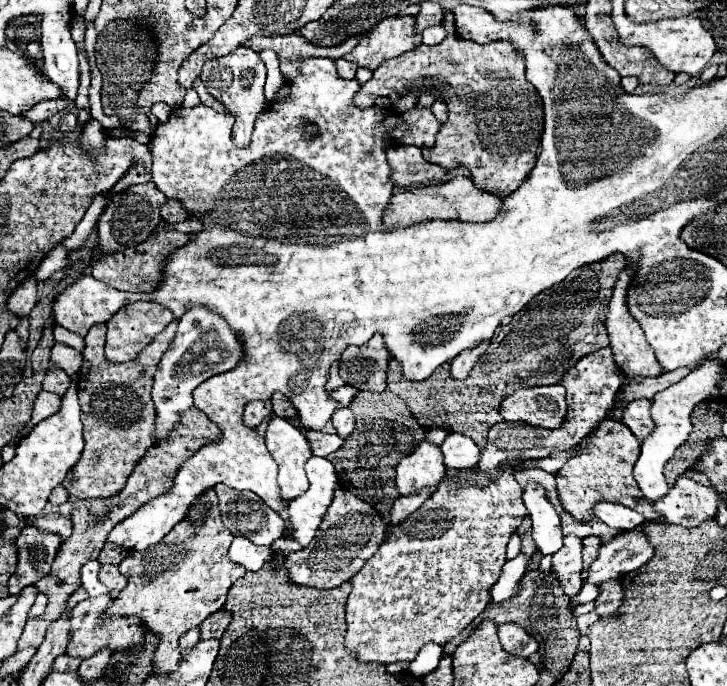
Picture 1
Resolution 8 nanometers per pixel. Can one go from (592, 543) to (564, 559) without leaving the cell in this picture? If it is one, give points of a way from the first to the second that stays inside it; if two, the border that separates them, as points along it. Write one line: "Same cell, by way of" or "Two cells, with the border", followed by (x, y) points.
Two cells, with the border (583, 538), (583, 547), (581, 552), (581, 556), (583, 559), (583, 569), (581, 572), (581, 576), (584, 577)

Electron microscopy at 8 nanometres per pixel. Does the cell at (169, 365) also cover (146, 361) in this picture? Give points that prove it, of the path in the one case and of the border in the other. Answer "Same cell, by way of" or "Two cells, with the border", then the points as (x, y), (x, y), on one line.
Two cells, with the border (152, 443), (155, 431), (155, 407), (151, 398), (154, 375), (161, 356), (169, 347), (173, 336), (175, 336), (178, 319)

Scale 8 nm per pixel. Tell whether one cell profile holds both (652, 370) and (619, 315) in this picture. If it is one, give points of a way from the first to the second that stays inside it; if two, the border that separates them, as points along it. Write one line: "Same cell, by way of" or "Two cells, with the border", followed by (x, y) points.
Same cell, by way of (643, 362)

